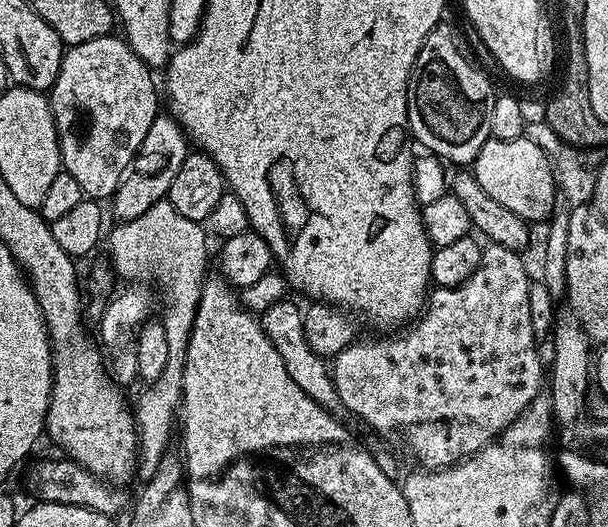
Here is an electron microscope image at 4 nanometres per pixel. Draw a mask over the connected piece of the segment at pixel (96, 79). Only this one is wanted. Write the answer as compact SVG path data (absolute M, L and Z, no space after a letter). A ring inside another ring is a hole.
M105 33L93 40L66 47L61 68L57 72L57 80L49 91L63 170L73 176L77 184L81 184L84 195L91 200L110 199L118 188L127 165L138 154L141 140L145 140L145 132L149 132L149 124L153 124L153 120L161 113L161 94L160 91L159 94L155 91L155 82L151 79L152 67L145 65L122 37L111 37L110 33Z

